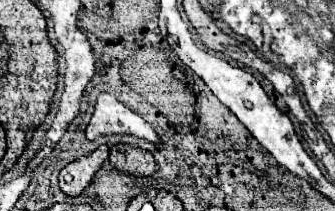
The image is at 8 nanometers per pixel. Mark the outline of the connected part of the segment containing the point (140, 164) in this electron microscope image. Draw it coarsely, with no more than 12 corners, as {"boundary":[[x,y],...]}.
{"boundary":[[123,143],[111,147],[113,169],[135,177],[157,171],[151,153]]}

